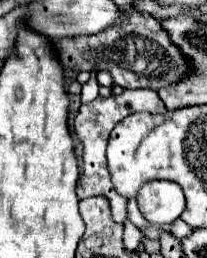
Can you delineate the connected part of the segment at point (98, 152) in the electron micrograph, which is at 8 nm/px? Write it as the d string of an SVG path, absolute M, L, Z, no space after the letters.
M123 90L123 94L111 96L111 98L97 96L93 102L83 104L79 108L79 114L75 116L75 134L83 144L83 172L77 180L77 196L79 196L79 200L91 198L91 196L107 198L109 208L111 208L111 216L119 224L127 220L127 198L123 198L119 192L113 190L109 170L107 170L105 148L107 148L107 140L109 140L111 130L123 118L127 118L129 114L135 114L135 112L161 112L163 114L163 112L167 112L167 108L163 106L159 94L153 90Z

